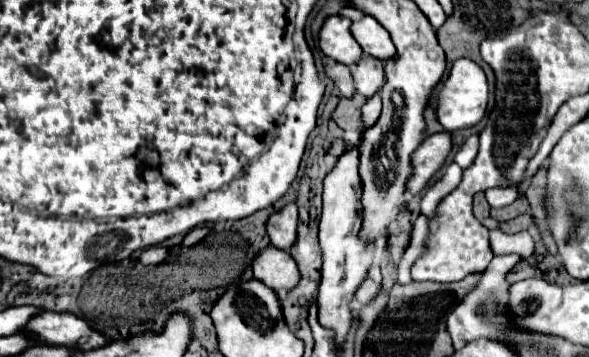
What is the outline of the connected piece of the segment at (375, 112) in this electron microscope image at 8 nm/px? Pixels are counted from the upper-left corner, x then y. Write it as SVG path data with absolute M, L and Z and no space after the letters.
M375 93L373 97L367 99L367 103L361 107L361 121L363 121L363 127L361 127L361 133L369 127L373 127L377 123L381 115L381 93Z

